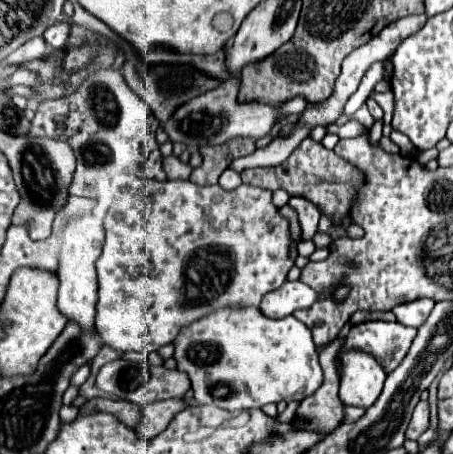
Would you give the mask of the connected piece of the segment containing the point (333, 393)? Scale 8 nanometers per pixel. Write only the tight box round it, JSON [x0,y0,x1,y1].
[296,339,344,431]

